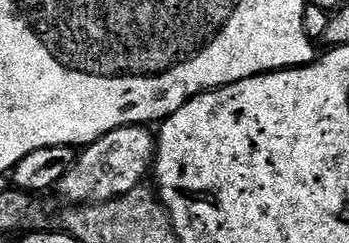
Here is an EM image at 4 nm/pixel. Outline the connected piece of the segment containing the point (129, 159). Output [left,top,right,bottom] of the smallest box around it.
[59,124,157,206]

